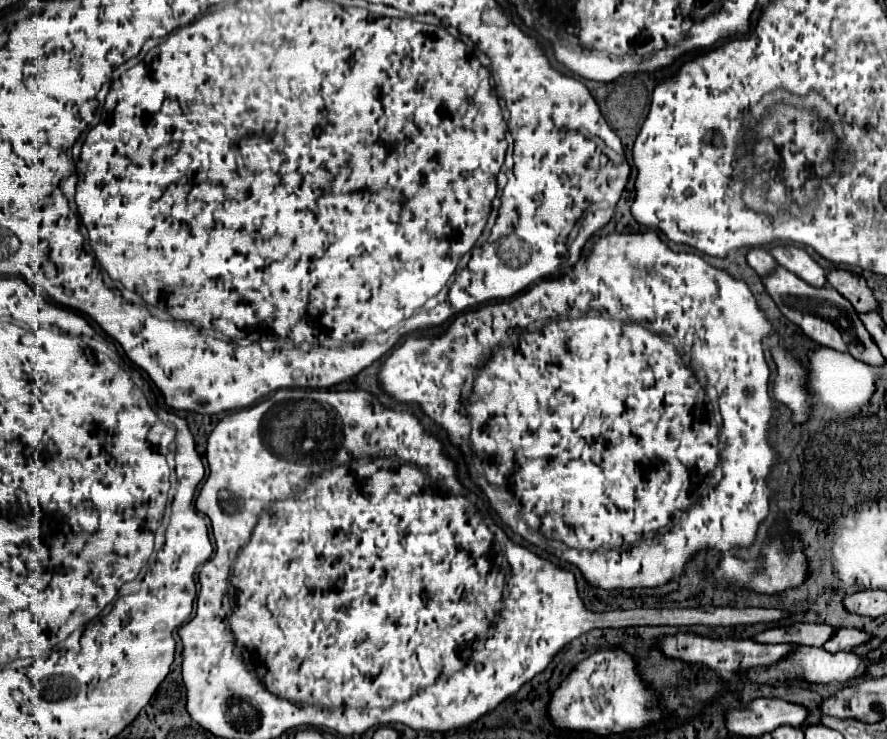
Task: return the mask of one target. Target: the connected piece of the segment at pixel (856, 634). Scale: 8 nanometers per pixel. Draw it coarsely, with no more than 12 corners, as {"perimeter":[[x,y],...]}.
{"perimeter":[[837,628],[837,634],[825,642],[825,650],[841,652],[867,642],[871,636]]}

